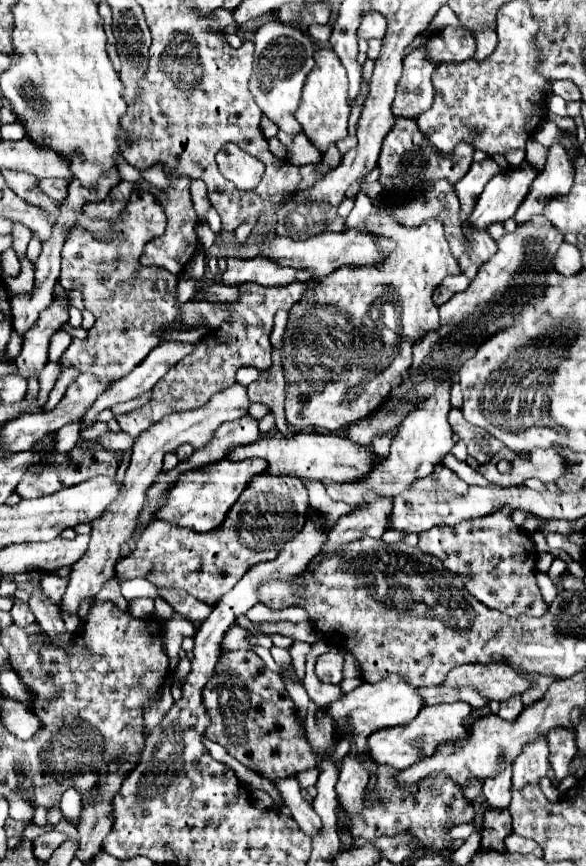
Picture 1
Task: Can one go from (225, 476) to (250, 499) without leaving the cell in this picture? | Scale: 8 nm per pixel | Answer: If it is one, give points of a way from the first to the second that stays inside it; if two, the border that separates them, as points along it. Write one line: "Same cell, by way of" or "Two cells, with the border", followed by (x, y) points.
Two cells, with the border (210, 531), (217, 529), (224, 522), (232, 505), (237, 502), (238, 497), (247, 489), (248, 483), (255, 476), (265, 474)

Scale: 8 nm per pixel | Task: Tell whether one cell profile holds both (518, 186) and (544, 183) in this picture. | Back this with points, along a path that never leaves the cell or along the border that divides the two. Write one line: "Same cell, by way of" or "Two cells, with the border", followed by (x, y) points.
Two cells, with the border (513, 217), (522, 201), (526, 198), (538, 172)

